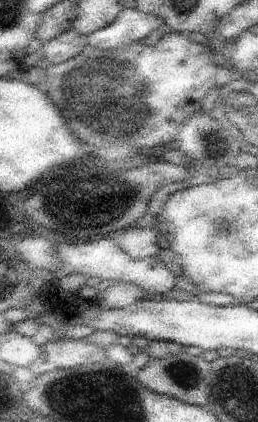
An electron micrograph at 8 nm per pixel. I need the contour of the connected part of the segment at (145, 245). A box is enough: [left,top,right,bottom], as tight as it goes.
[112,226,160,260]

